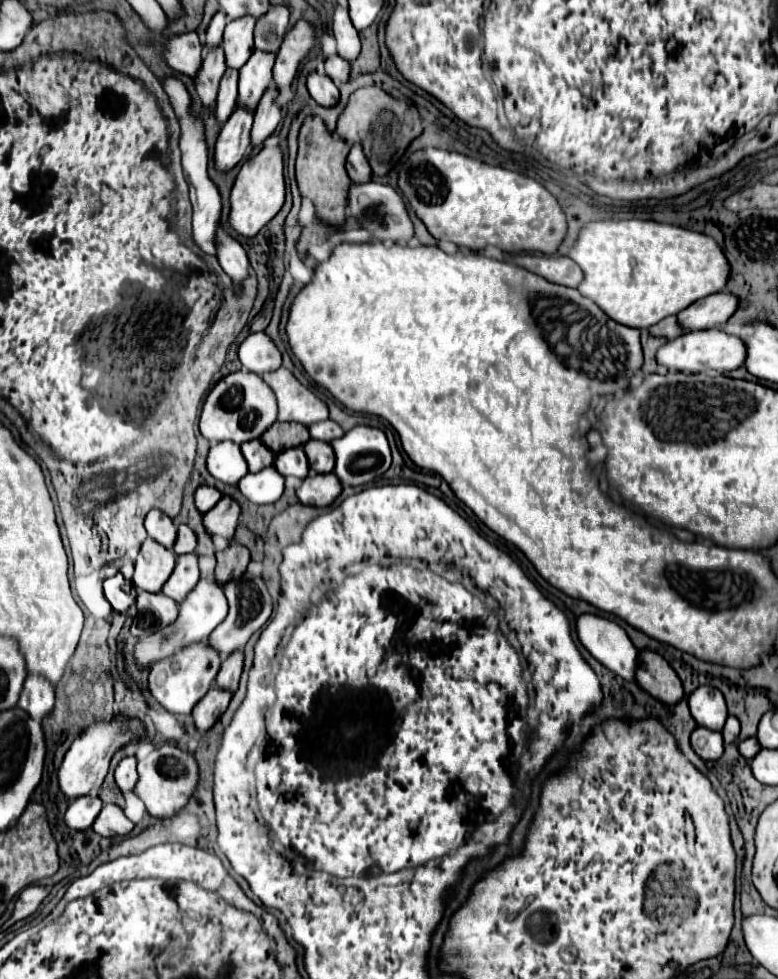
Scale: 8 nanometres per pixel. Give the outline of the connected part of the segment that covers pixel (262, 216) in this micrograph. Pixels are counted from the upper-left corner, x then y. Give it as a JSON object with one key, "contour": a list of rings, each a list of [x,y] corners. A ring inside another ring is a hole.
{"contour":[[[264,146],[250,160],[246,160],[236,176],[230,194],[230,226],[242,236],[256,236],[284,204],[284,158],[280,146]]]}

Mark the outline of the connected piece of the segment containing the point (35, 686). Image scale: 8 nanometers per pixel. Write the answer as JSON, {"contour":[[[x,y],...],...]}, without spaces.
{"contour":[[[38,674],[26,676],[18,706],[22,706],[32,718],[42,720],[54,706],[54,684]]]}

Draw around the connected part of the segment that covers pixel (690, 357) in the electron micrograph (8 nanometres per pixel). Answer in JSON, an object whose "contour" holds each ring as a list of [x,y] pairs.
{"contour":[[[710,328],[710,330],[686,332],[684,336],[666,342],[658,350],[656,360],[660,366],[666,366],[668,370],[680,370],[686,374],[706,374],[706,376],[714,378],[740,368],[746,360],[746,346],[744,346],[742,338],[726,334],[724,330],[718,330],[718,328]]]}

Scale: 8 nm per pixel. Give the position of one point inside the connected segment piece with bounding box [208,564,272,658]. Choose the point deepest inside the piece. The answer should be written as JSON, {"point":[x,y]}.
{"point":[250,604]}

